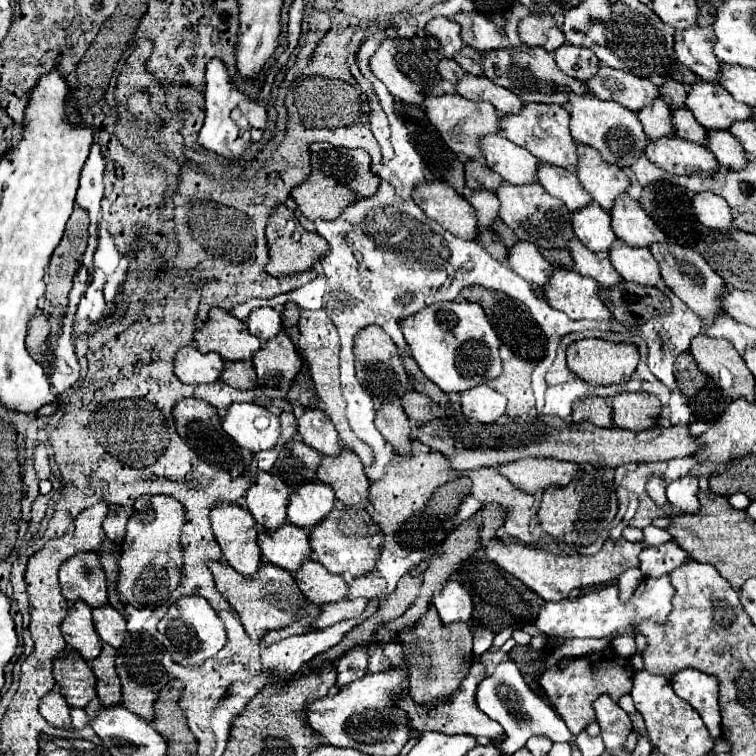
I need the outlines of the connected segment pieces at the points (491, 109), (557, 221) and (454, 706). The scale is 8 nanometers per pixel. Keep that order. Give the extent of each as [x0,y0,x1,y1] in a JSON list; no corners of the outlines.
[[425,94,499,160],[497,184,575,248],[397,660,503,740]]

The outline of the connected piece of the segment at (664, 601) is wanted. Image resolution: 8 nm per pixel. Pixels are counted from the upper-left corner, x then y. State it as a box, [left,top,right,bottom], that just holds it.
[535,576,675,638]

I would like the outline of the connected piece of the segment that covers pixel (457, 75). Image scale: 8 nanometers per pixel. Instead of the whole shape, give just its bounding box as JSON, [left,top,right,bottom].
[437,60,463,86]

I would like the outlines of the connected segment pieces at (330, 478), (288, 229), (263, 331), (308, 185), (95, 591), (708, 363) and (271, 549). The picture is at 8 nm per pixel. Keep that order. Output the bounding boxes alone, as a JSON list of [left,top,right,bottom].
[[317,450,369,506],[265,204,329,276],[247,308,283,342],[291,142,379,220],[59,552,109,608],[691,336,755,402],[259,522,313,574]]

